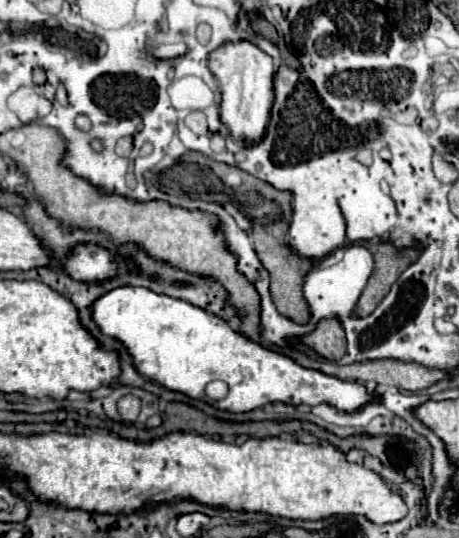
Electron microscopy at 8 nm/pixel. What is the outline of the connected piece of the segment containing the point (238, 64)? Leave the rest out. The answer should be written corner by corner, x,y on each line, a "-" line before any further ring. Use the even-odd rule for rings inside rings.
248,41
226,43
210,55
210,69
222,87
222,121
228,125
230,133
238,141
260,141
274,101
272,59

